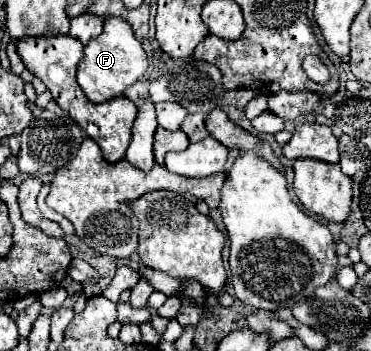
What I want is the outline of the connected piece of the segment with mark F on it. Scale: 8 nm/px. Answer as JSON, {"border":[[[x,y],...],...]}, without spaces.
{"border":[[[109,17],[105,19],[103,33],[85,45],[85,55],[77,67],[77,83],[87,95],[87,99],[91,99],[93,103],[103,103],[123,95],[127,87],[131,87],[139,81],[139,77],[143,77],[147,67],[147,55],[141,43],[133,37],[129,23],[121,17]]]}

